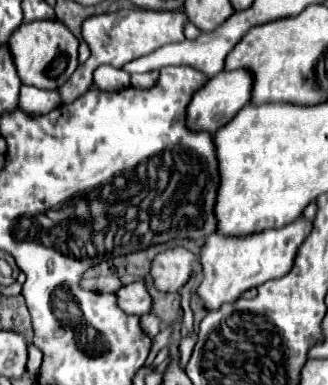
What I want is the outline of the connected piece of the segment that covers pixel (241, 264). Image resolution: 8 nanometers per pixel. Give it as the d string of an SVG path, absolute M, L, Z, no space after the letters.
M298 218L296 222L278 228L258 232L254 236L244 238L228 238L220 234L212 234L206 238L200 248L200 264L202 264L202 282L196 288L200 304L204 310L218 310L222 304L232 304L246 290L264 284L266 280L280 278L284 272L292 268L294 256L306 234L310 232L310 222Z

